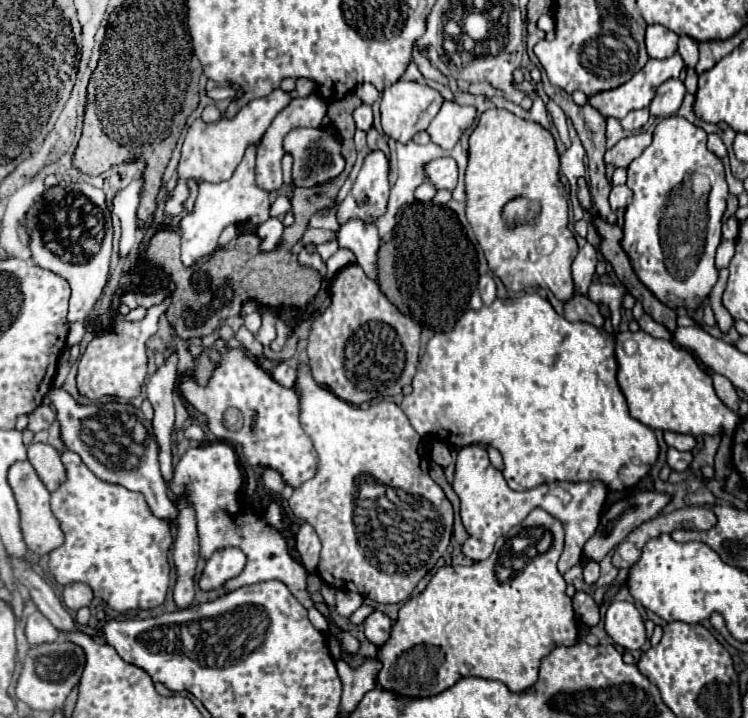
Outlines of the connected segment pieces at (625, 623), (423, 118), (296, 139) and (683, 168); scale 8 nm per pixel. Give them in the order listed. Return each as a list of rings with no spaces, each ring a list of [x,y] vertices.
[[[613,602],[605,612],[605,632],[625,650],[639,650],[647,636],[639,610],[631,602]]]
[[[395,82],[391,84],[389,88],[383,90],[383,96],[381,96],[381,126],[383,126],[383,134],[401,142],[401,144],[407,144],[417,132],[425,130],[429,126],[429,122],[433,120],[433,116],[439,112],[443,104],[443,96],[425,86],[425,84],[419,84],[419,82]]]
[[[295,128],[287,134],[283,148],[293,154],[293,186],[309,186],[315,188],[325,180],[337,176],[345,162],[341,158],[341,146],[333,134],[333,130],[319,128]]]
[[[669,116],[655,126],[653,142],[629,164],[627,172],[633,200],[625,212],[621,248],[653,296],[671,308],[697,310],[719,274],[715,250],[721,242],[721,218],[729,194],[721,160],[709,152],[703,128]]]

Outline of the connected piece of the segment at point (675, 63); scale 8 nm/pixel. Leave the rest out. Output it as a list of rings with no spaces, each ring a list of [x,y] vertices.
[[[673,54],[671,58],[665,58],[665,60],[649,60],[629,82],[613,88],[613,90],[603,90],[601,94],[591,94],[589,96],[589,104],[605,118],[613,116],[613,118],[625,118],[631,110],[639,110],[639,108],[647,108],[651,98],[655,96],[655,90],[661,82],[669,80],[669,78],[679,78],[681,70],[685,68],[685,62],[681,58],[681,54]]]

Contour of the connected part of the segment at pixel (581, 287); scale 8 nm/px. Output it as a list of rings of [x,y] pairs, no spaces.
[[[585,244],[579,254],[573,260],[571,272],[573,272],[573,284],[575,284],[575,294],[587,294],[591,286],[591,278],[595,274],[597,266],[597,250],[591,244]]]

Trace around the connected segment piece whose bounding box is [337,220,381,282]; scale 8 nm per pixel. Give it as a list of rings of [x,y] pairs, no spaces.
[[[361,220],[345,222],[337,232],[339,246],[347,246],[353,250],[357,264],[365,270],[365,276],[377,282],[377,250],[379,250],[379,236],[375,224],[365,224]]]

